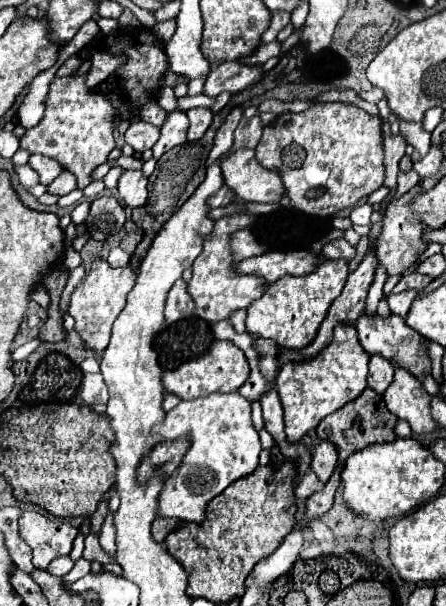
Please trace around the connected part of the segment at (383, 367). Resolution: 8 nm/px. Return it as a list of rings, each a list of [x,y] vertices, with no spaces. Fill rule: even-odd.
[[[371,356],[371,362],[369,362],[369,378],[367,378],[367,386],[373,388],[375,392],[383,394],[387,390],[387,386],[391,384],[393,380],[393,368],[391,364],[387,362],[387,358],[383,356]]]

